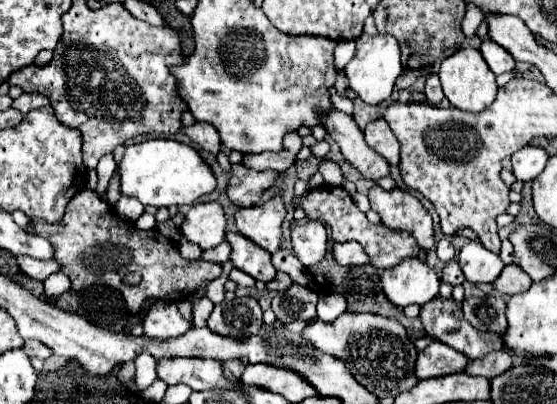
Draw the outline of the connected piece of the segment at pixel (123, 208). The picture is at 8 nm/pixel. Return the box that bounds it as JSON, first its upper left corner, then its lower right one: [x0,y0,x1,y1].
[115,195,145,223]

